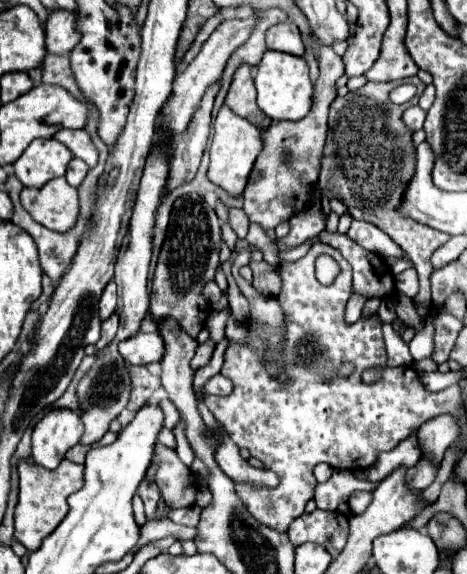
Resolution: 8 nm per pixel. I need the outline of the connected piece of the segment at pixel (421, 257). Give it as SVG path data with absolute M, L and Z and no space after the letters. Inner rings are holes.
M412 76L386 84L368 82L362 88L348 92L344 98L336 98L330 104L328 138L322 154L322 168L318 180L322 196L342 200L352 218L376 224L414 262L414 268L420 278L420 290L414 296L414 306L420 316L426 316L430 306L430 256L434 250L438 250L450 240L448 234L432 230L396 212L396 204L400 202L400 196L404 194L404 188L414 172L414 148L412 144L408 144L412 132L402 124L400 118L408 106L418 104L418 98L422 96L424 88L426 84L418 76ZM406 82L412 82L418 88L416 96L408 104L392 104L388 100L388 92Z

